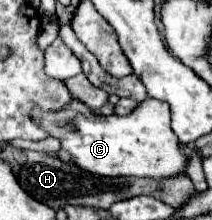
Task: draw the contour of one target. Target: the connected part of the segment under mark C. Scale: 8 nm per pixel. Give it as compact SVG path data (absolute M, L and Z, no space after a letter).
M154 98L142 100L128 116L94 116L82 102L72 100L70 108L62 112L38 112L38 124L46 126L48 132L62 142L62 148L72 154L72 162L86 172L94 172L98 176L144 176L144 178L172 178L184 172L188 156L180 150L182 142L170 128L170 108L166 102L158 102Z

